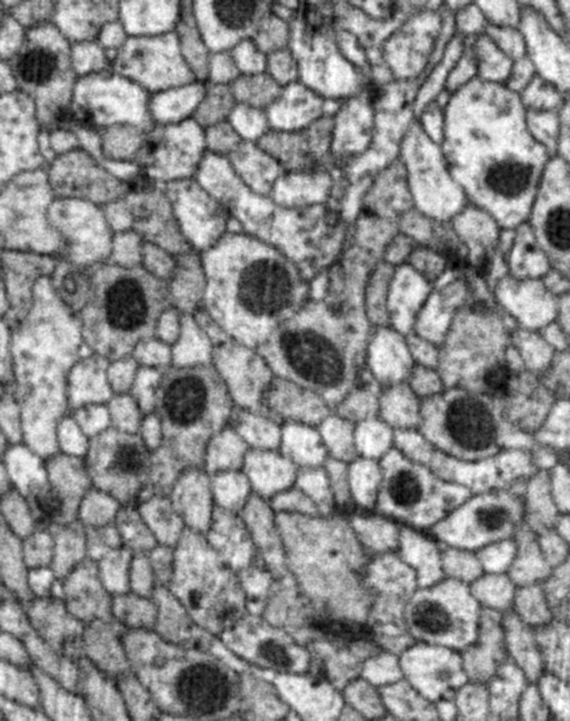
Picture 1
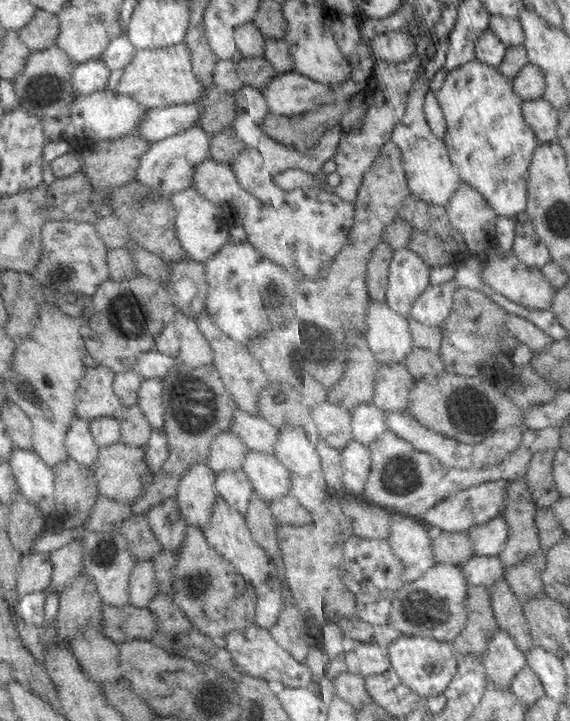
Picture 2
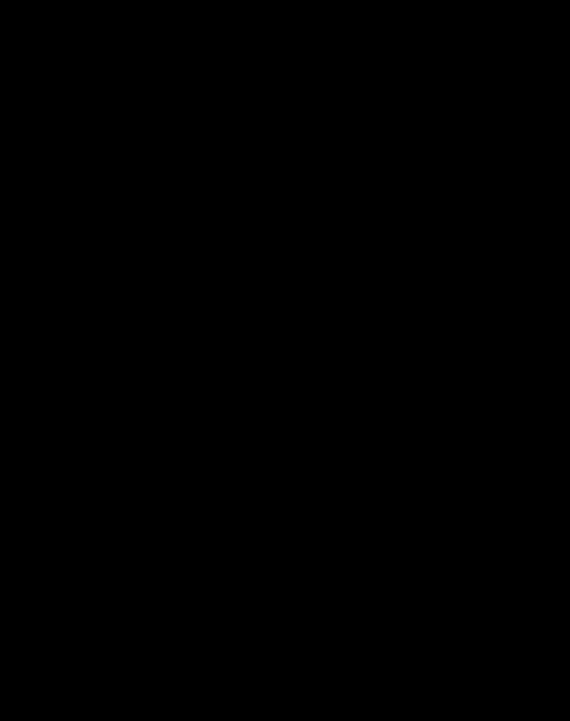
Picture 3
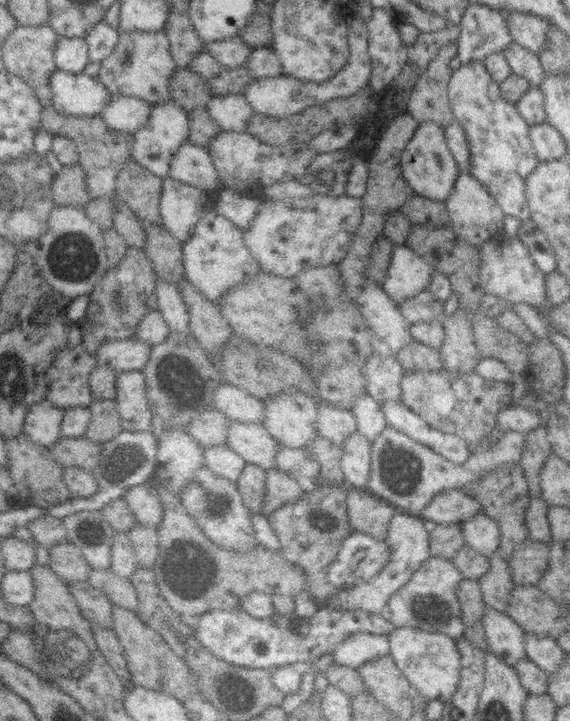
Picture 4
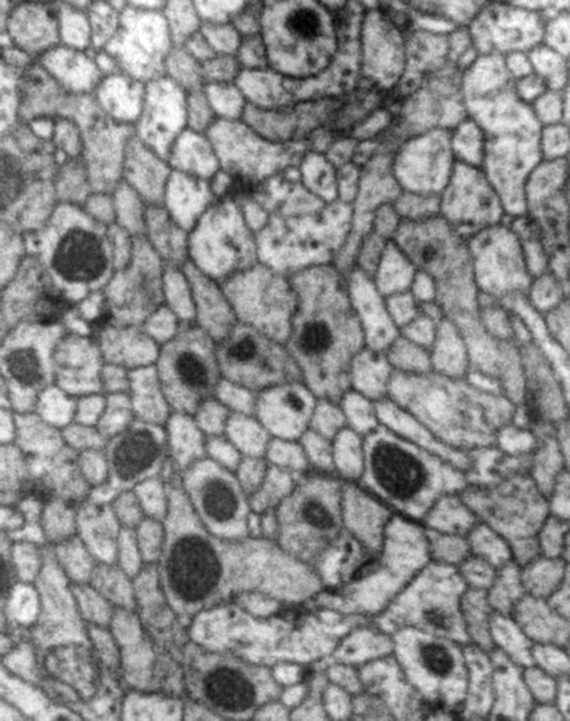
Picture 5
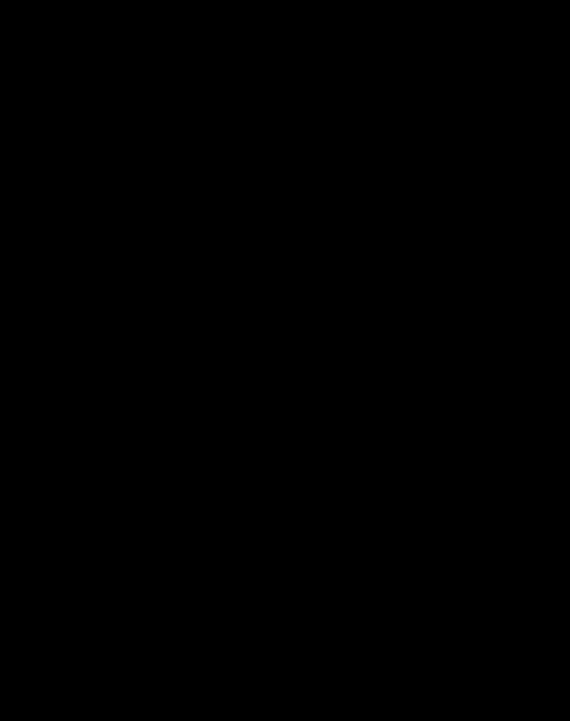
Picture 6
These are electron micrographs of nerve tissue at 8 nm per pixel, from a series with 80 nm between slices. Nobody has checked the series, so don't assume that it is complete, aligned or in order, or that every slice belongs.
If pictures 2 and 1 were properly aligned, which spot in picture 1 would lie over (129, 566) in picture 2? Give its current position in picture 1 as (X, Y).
(125, 551)

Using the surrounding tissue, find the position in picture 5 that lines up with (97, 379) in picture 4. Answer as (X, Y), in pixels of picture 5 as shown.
(110, 372)

